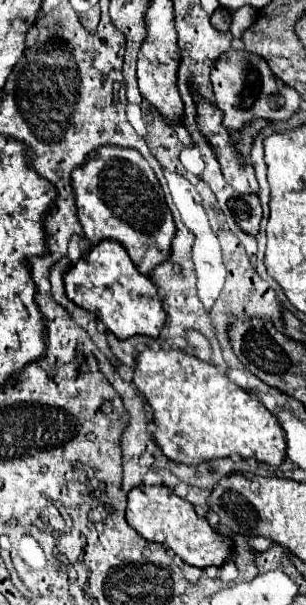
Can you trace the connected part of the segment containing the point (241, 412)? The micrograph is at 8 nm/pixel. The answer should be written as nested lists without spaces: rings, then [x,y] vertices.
[[[145,348],[135,360],[133,384],[153,410],[153,440],[173,462],[199,466],[213,458],[239,454],[271,466],[285,458],[283,428],[277,418],[243,388],[229,382],[213,364],[205,364],[181,350]]]

